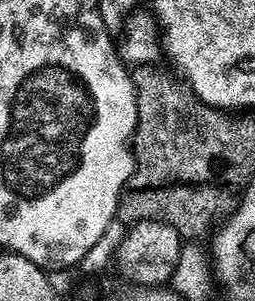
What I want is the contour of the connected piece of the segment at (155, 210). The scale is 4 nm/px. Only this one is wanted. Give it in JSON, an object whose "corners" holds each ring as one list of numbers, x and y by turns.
{"corners":[[177,188,177,192,157,190,159,194,149,194,149,190,147,190,147,194,126,194,126,192,122,192,121,200,117,204,116,219,122,220,120,223,125,226,138,224,141,220,163,222,175,229,183,238,199,238,195,236,201,236,205,231,208,233,218,221,228,217,229,213,233,211,231,202,238,201,231,200,234,196,229,190,219,192,215,188,201,188,201,190,189,188,189,194,185,194,181,190,187,190,187,188]]}

